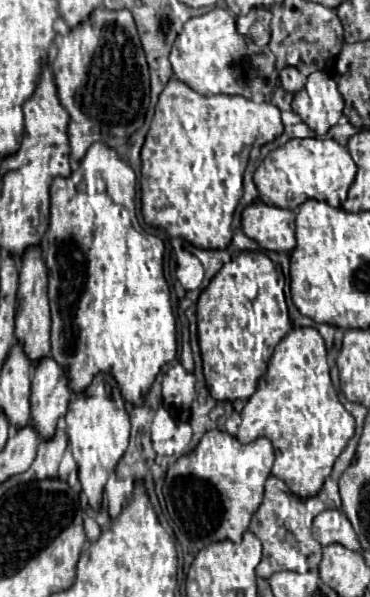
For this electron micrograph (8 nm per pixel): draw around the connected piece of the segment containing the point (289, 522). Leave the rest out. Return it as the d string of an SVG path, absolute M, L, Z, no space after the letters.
M270 477L266 481L266 491L264 491L264 501L258 507L258 513L254 513L250 521L250 531L262 541L262 561L256 567L256 575L268 579L274 571L296 571L296 573L306 573L312 569L318 569L320 559L322 559L322 545L312 537L312 519L328 509L326 501L332 501L334 507L340 507L338 499L338 485L328 481L326 487L312 499L300 499L294 493L288 491L286 483L280 481L278 477Z

